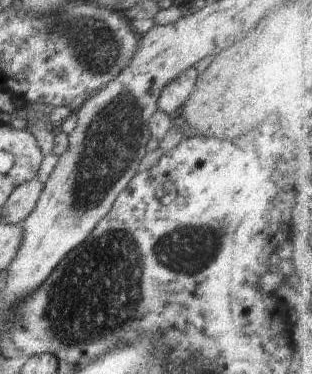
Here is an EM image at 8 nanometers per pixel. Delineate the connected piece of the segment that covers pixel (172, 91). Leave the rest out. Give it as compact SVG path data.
M194 67L183 72L181 76L177 76L159 96L157 109L163 114L169 114L170 118L177 119L183 104L189 99L193 93L193 88L197 83L198 73Z

